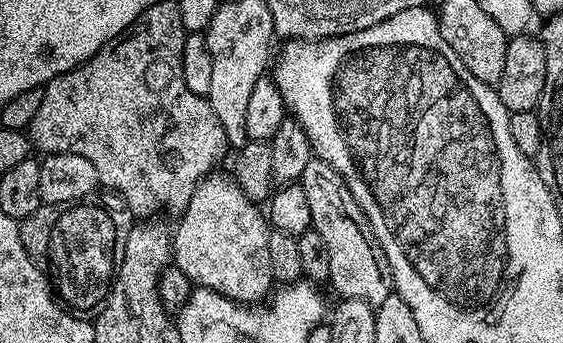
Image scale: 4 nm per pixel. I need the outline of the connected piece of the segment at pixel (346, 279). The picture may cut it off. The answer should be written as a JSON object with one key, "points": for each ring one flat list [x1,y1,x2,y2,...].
{"points":[[315,157,306,161,306,169,302,169,302,177,298,181,302,189,306,189,312,230,322,233,322,241,326,241,326,249,330,252,330,287,337,291,340,299,364,299,371,307,380,307,382,301,394,293,392,270,384,252,376,246,372,226,358,201,354,201,354,193,350,193,334,165,326,165,326,161]]}

